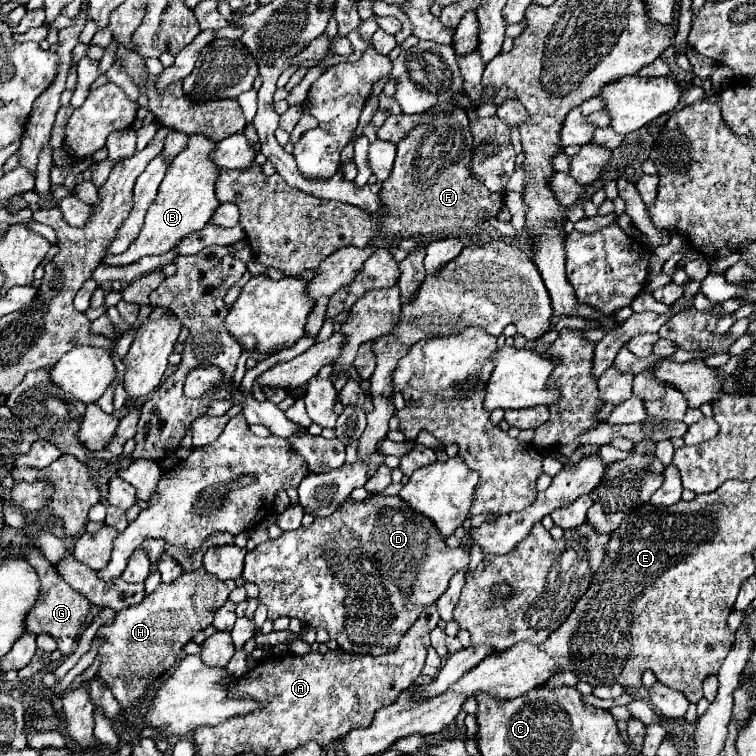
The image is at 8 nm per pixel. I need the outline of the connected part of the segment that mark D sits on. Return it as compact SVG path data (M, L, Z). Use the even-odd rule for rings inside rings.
M373 494L363 502L355 502L355 500L345 500L345 504L341 504L341 508L337 508L331 516L327 518L315 518L315 522L309 528L299 528L295 532L283 532L277 540L267 540L263 544L259 544L253 552L247 554L245 558L245 570L243 570L243 580L245 582L253 582L259 586L259 602L267 606L269 610L269 620L277 620L277 618L297 618L301 620L305 626L309 628L323 628L329 632L331 638L337 640L339 648L347 654L371 654L371 656L381 656L385 652L393 652L401 640L401 636L405 636L405 632L415 624L415 620L421 614L421 608L425 608L425 604L435 602L449 584L449 578L459 572L463 566L469 564L469 548L467 546L459 546L459 548L447 548L445 550L445 542L441 540L441 534L437 532L437 528L433 528L431 520L425 520L425 516L417 516L417 512L409 512L409 508L405 508L405 502L397 496L379 496Z

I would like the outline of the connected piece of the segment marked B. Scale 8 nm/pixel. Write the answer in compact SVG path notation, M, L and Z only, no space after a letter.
M201 134L189 136L189 144L187 144L185 152L181 152L181 156L177 156L177 160L173 160L173 164L169 166L163 182L161 182L161 188L157 192L157 198L153 200L153 204L147 210L141 234L129 246L129 250L123 252L121 256L107 256L103 260L107 266L127 266L127 264L141 260L143 256L165 254L187 234L201 230L209 222L209 218L213 216L213 212L219 206L217 196L215 196L215 182L221 172L219 166L209 158L209 154L213 150L215 150L213 140L209 140Z

